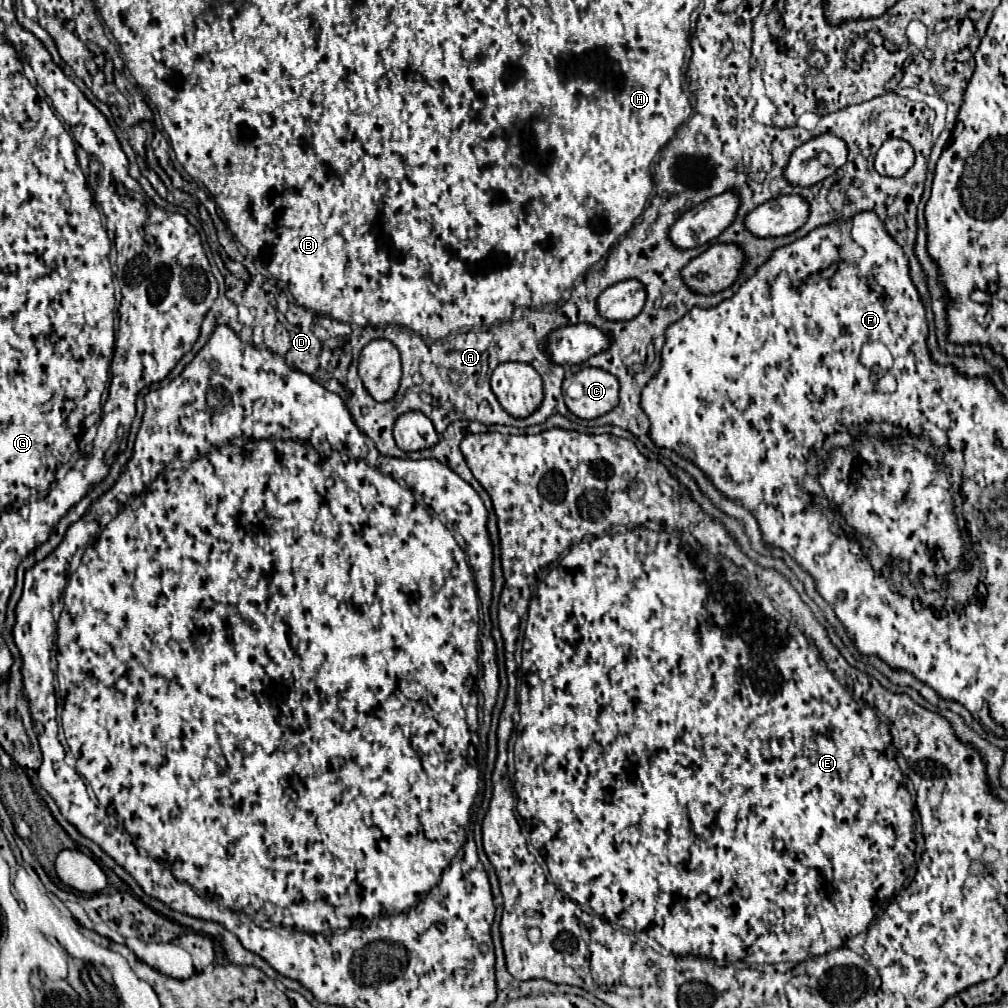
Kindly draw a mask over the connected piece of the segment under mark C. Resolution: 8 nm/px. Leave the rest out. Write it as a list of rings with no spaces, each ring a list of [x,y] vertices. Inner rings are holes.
[[[584,367],[568,377],[562,391],[568,409],[582,419],[596,419],[612,411],[612,407],[620,401],[620,381],[616,375],[596,367]]]

